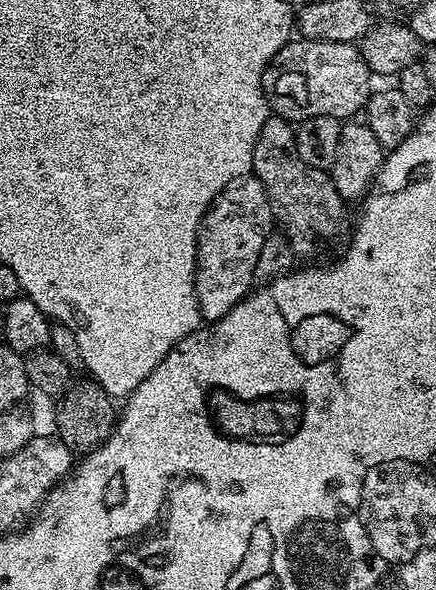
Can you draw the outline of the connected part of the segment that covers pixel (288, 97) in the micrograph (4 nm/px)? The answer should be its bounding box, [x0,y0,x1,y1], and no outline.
[264,38,374,122]

